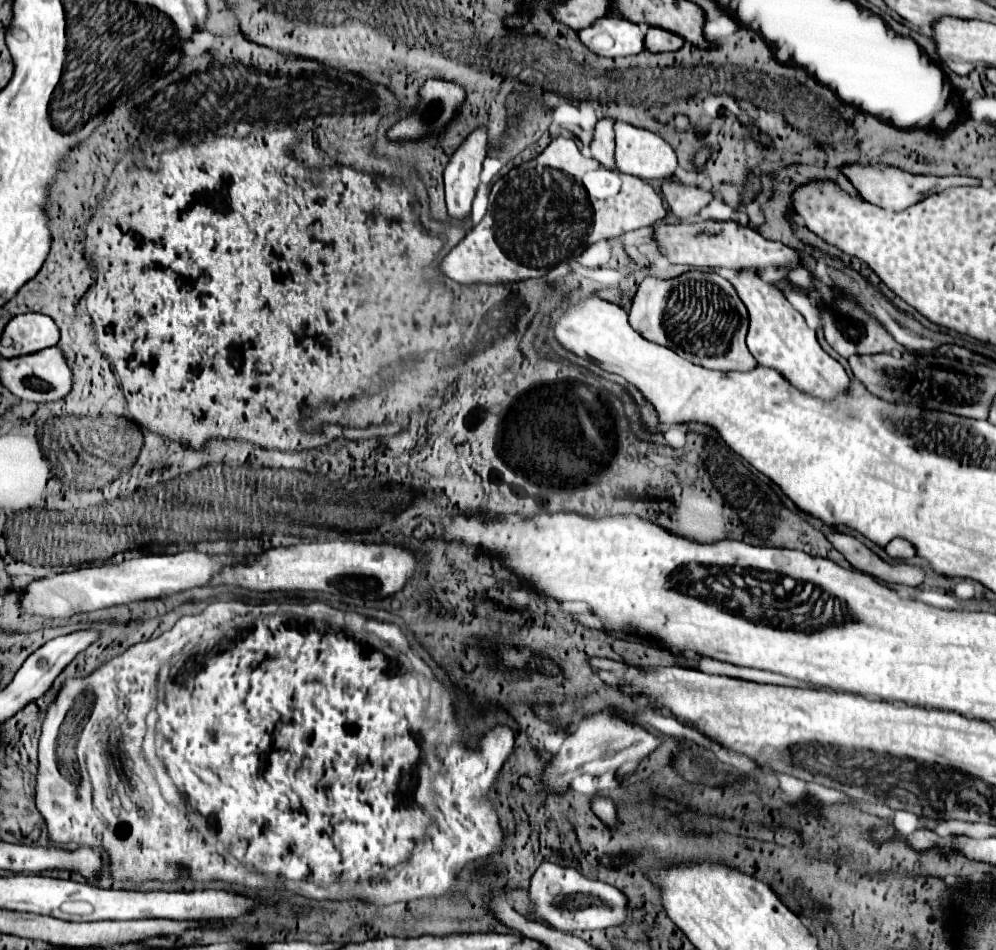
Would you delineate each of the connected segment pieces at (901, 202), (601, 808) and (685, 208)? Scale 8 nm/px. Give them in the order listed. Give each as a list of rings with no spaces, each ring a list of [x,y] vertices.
[[[846,166],[842,168],[842,172],[848,176],[848,180],[858,188],[858,192],[862,194],[864,200],[868,200],[870,204],[882,206],[886,210],[892,212],[902,212],[906,208],[910,208],[912,204],[920,202],[922,198],[928,198],[934,192],[942,192],[946,188],[952,186],[978,186],[980,180],[978,178],[966,178],[966,176],[946,176],[946,178],[938,178],[938,176],[912,176],[908,172],[896,170],[892,166]]]
[[[596,796],[590,806],[592,806],[592,812],[594,812],[600,820],[604,820],[608,826],[614,826],[614,824],[616,824],[616,810],[614,810],[614,804],[612,804],[610,798],[606,798],[606,796]]]
[[[678,182],[664,184],[662,194],[678,218],[696,216],[712,200],[712,192],[704,192],[704,190],[698,190],[694,186],[684,186]]]

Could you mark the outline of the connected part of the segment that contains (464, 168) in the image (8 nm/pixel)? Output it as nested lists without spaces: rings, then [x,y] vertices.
[[[474,130],[468,140],[454,152],[444,170],[446,206],[452,218],[466,218],[480,184],[482,160],[486,158],[486,130]]]

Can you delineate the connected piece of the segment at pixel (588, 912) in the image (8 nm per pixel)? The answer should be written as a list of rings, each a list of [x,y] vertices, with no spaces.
[[[552,864],[552,872],[548,872],[548,876],[530,878],[528,902],[538,920],[548,922],[552,928],[570,934],[622,924],[628,914],[626,896],[618,888],[604,882],[592,882],[584,878],[578,870],[558,864]]]

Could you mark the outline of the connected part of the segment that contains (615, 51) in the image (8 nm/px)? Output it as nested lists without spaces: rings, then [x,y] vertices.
[[[600,18],[594,26],[578,32],[580,40],[598,56],[632,56],[644,50],[644,32],[638,24],[622,18]]]

